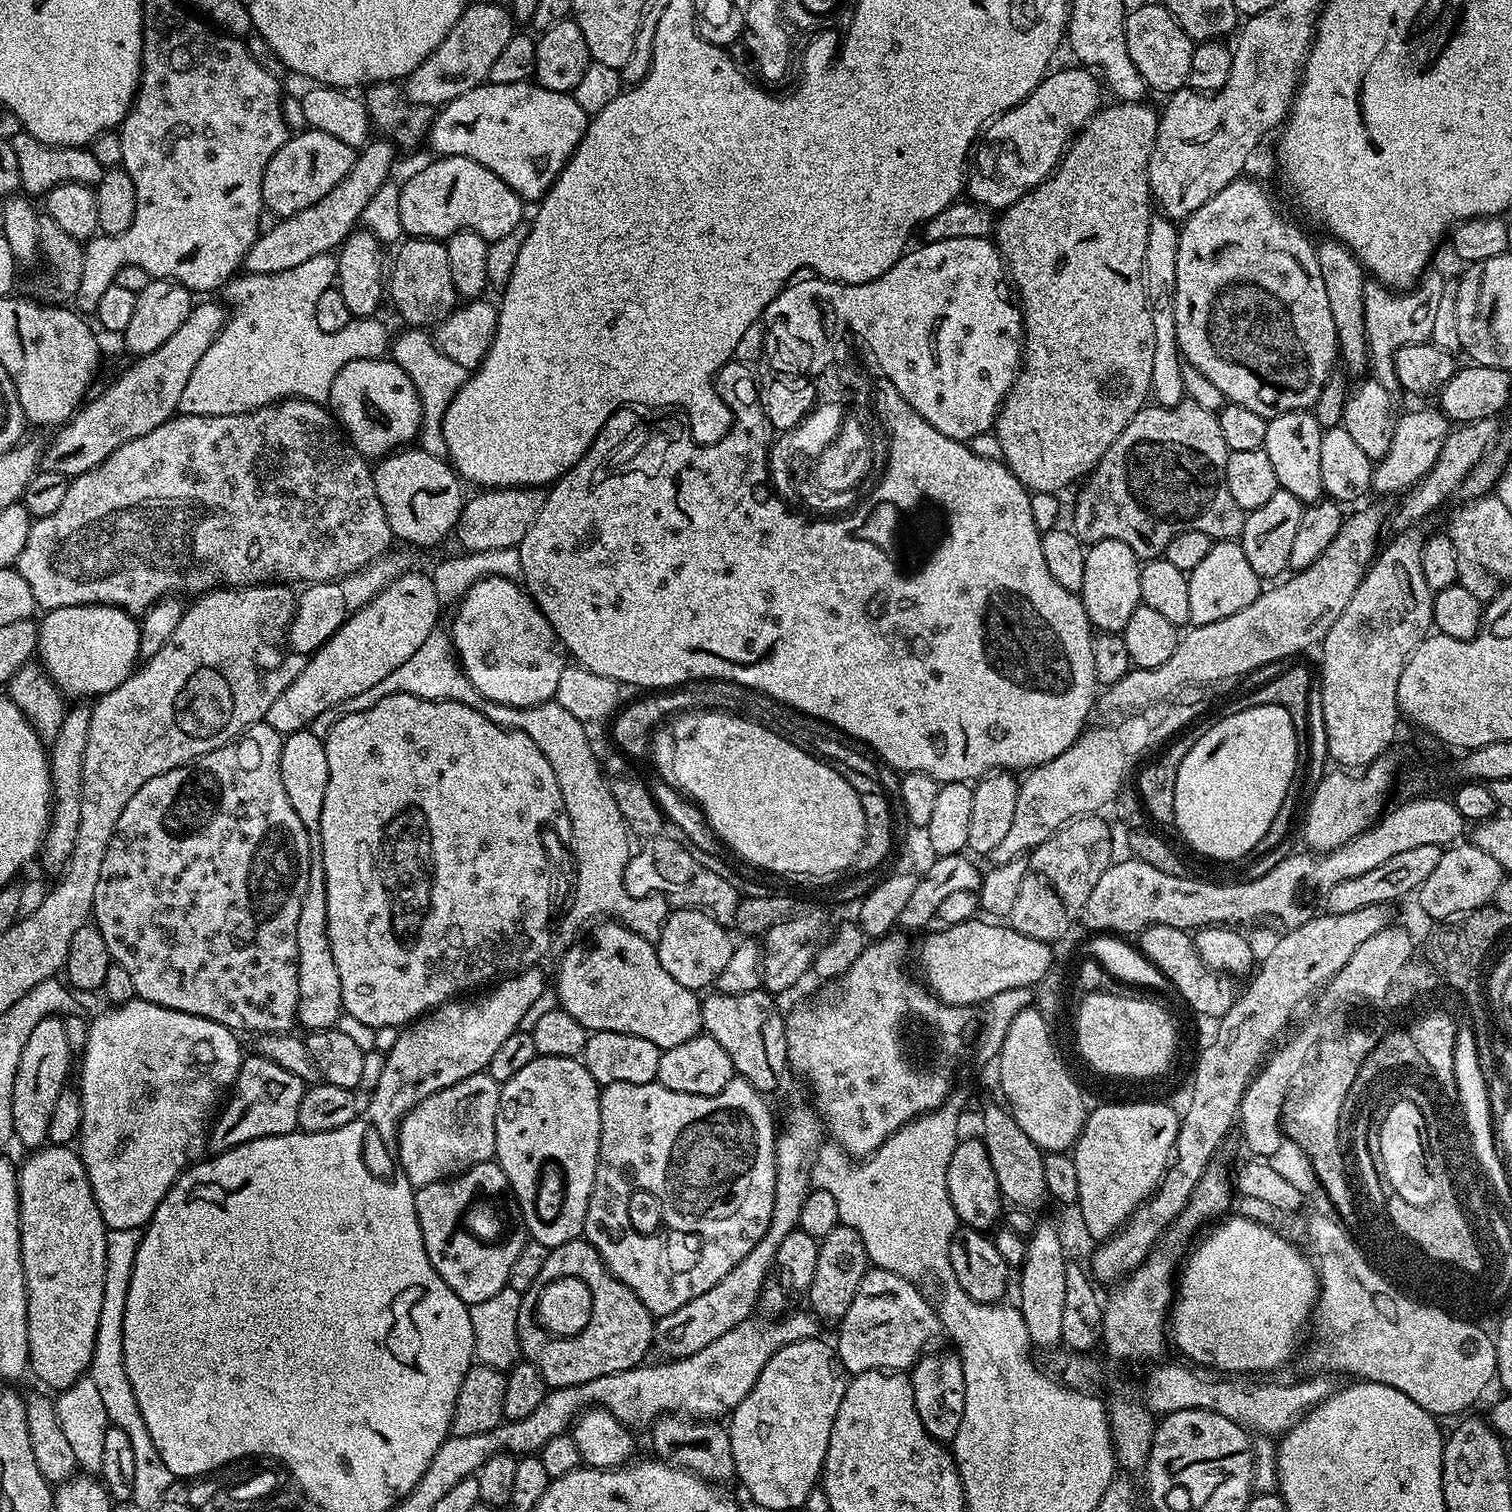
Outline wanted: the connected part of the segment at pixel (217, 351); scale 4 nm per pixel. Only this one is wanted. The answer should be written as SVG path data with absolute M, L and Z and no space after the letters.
M329 254L326 256L315 256L310 258L310 262L302 262L302 266L294 266L294 270L282 270L278 274L240 274L228 281L226 293L228 292L227 303L233 304L236 309L231 309L230 315L224 321L224 329L214 338L214 342L206 354L194 366L194 374L190 374L190 382L186 382L186 390L182 390L179 411L186 416L225 416L226 414L242 414L252 412L256 408L264 408L268 404L275 404L281 400L315 400L317 402L327 401L330 394L330 386L334 386L334 378L338 378L338 370L346 366L346 362L355 360L379 360L389 351L390 335L388 328L380 321L380 318L356 318L352 323L342 326L334 334L326 334L326 330L318 327L318 321L314 319L314 306L318 303L322 290L333 287L336 283L336 256Z

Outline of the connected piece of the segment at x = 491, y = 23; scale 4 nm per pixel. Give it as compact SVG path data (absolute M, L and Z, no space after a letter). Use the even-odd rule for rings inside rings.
M469 3L450 34L446 34L439 46L403 81L405 96L415 105L443 106L466 94L466 90L474 90L485 83L490 66L494 66L498 54L502 54L506 42L510 42L514 34L512 27L512 13L505 5L503 8L500 4Z

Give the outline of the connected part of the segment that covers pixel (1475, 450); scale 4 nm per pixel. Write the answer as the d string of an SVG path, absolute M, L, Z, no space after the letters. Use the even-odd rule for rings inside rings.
M1495 419L1475 420L1472 424L1462 424L1453 427L1448 433L1446 442L1440 451L1440 457L1436 460L1436 465L1424 475L1423 480L1415 485L1403 497L1400 504L1400 513L1396 516L1396 528L1407 530L1420 520L1423 516L1428 516L1452 491L1459 489L1463 485L1465 478L1470 474L1470 470L1484 456L1485 452L1496 443L1498 431L1496 432Z

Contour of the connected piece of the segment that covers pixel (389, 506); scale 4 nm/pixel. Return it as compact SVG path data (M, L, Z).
M405 446L383 457L375 465L372 477L378 490L378 502L382 502L382 510L386 510L386 522L390 522L390 530L397 541L405 540L420 548L432 548L455 533L466 493L460 489L462 481L447 459L430 454L419 446Z

